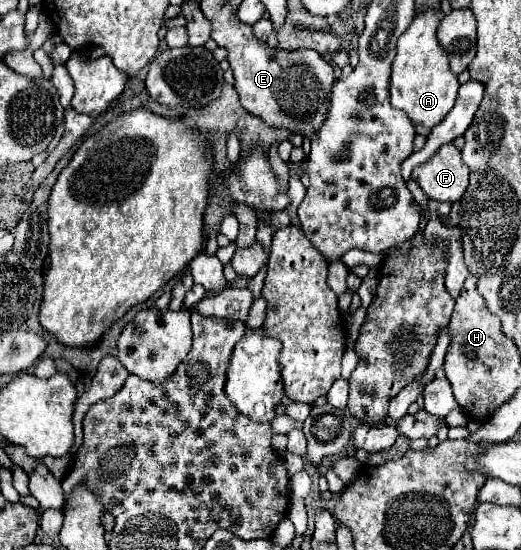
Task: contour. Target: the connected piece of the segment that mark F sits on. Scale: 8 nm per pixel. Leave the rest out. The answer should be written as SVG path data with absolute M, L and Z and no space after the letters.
M445 144L427 164L413 170L411 178L421 186L427 198L439 202L457 202L469 184L469 168L461 160L455 144Z

